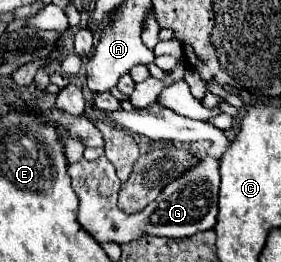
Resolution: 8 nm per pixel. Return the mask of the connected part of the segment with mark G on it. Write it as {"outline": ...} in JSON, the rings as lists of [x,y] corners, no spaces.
{"outline":[[[100,156],[96,160],[82,158],[80,162],[68,166],[68,174],[72,178],[72,188],[80,200],[78,222],[100,244],[104,242],[126,244],[144,234],[166,238],[190,238],[198,232],[212,230],[216,224],[220,186],[216,158],[206,156],[194,170],[188,170],[182,178],[170,182],[170,186],[166,186],[154,202],[150,202],[142,212],[136,214],[126,214],[118,208],[121,182],[116,176],[112,162],[106,156]]]}

